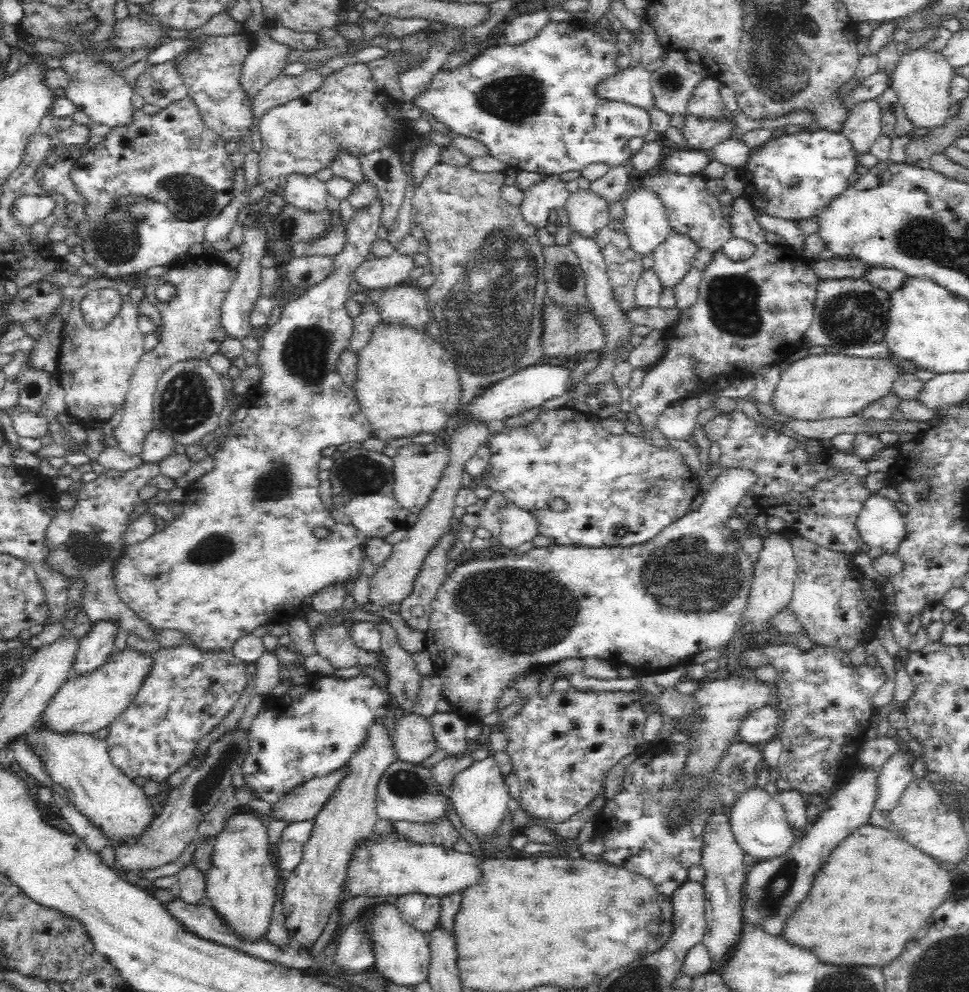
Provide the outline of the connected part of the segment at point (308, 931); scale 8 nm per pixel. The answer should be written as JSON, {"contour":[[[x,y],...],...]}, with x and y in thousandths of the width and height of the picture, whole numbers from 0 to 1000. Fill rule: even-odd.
{"contour":[[[388,727],[384,731],[380,744],[368,759],[358,768],[362,777],[357,781],[334,810],[332,817],[323,825],[323,836],[314,853],[310,871],[295,884],[291,915],[297,936],[297,945],[308,950],[311,956],[319,957],[332,942],[338,931],[341,918],[347,913],[349,903],[353,901],[358,886],[359,872],[369,855],[378,851],[386,841],[388,822],[388,792],[399,772],[411,766],[397,731]]]}

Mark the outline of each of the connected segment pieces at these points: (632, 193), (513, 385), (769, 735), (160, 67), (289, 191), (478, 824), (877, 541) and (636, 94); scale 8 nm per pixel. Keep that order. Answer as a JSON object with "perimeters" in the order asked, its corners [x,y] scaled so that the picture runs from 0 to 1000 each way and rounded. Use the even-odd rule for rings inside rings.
{"perimeters":[[[[650,191],[642,201],[644,212],[643,233],[648,239],[648,244],[652,253],[658,258],[669,258],[673,256],[678,248],[687,242],[687,239],[695,233],[689,225],[689,220],[686,214],[683,203],[667,191]]],[[[576,366],[545,369],[535,376],[511,385],[506,391],[497,394],[492,402],[480,409],[482,417],[492,419],[499,425],[507,423],[521,424],[527,419],[539,417],[542,413],[553,411],[553,409],[557,410],[563,403],[570,403],[572,399],[577,400],[584,395],[588,387],[589,374],[589,369]]],[[[799,710],[776,717],[764,729],[761,739],[766,747],[778,751],[782,748],[793,749],[804,740],[806,719]]],[[[178,61],[153,67],[141,78],[136,91],[149,105],[163,107],[165,112],[171,111],[173,107],[186,103],[186,100],[193,97],[193,90]]],[[[300,175],[290,195],[297,207],[303,207],[313,214],[330,218],[340,213],[336,208],[337,188],[326,176]]],[[[507,761],[496,767],[488,767],[477,779],[471,780],[465,788],[465,805],[475,827],[485,839],[495,848],[495,852],[508,847],[508,841],[514,837],[526,805],[524,792],[520,789],[520,780],[516,777],[510,763]]],[[[899,498],[892,506],[883,530],[896,550],[908,550],[914,558],[926,558],[935,540],[933,521],[929,514],[918,503],[906,498]]],[[[663,65],[648,67],[634,79],[621,83],[615,94],[623,100],[642,102],[667,113],[675,111],[677,100],[673,96],[672,74]]]]}

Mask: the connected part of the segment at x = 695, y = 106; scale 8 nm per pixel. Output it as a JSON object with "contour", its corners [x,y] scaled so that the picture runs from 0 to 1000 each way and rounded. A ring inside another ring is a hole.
{"contour":[[[738,80],[727,81],[714,95],[710,103],[710,115],[720,120],[739,121],[742,124],[753,123],[747,118],[747,103],[743,96],[745,85]]]}

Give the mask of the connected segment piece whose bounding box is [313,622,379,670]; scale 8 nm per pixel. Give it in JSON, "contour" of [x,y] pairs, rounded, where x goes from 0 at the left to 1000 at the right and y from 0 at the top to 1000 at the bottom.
{"contour":[[[331,628],[324,639],[326,657],[341,667],[343,673],[363,673],[363,671],[388,671],[391,660],[378,657],[365,649],[361,637],[353,628]]]}

